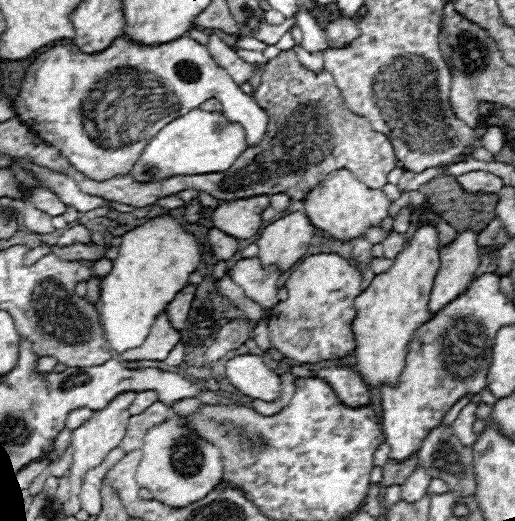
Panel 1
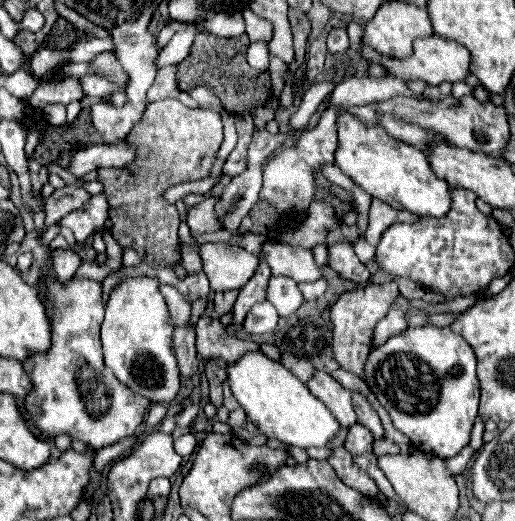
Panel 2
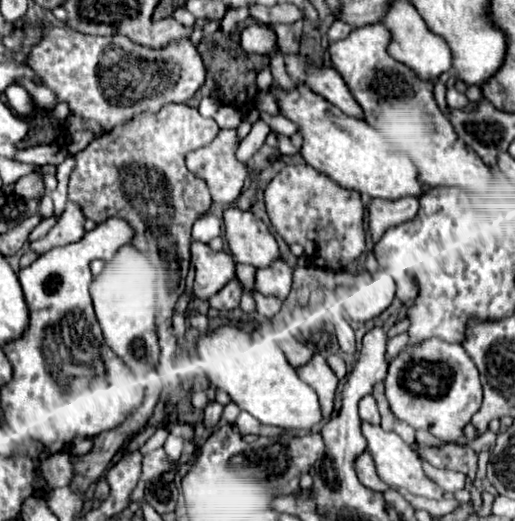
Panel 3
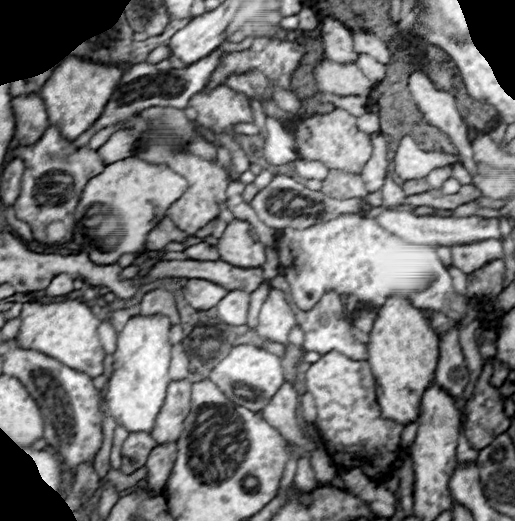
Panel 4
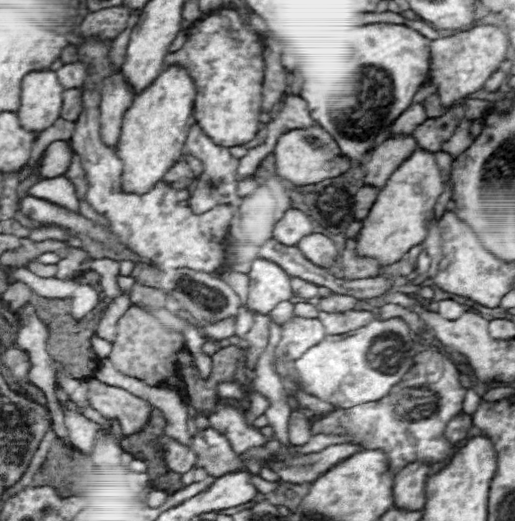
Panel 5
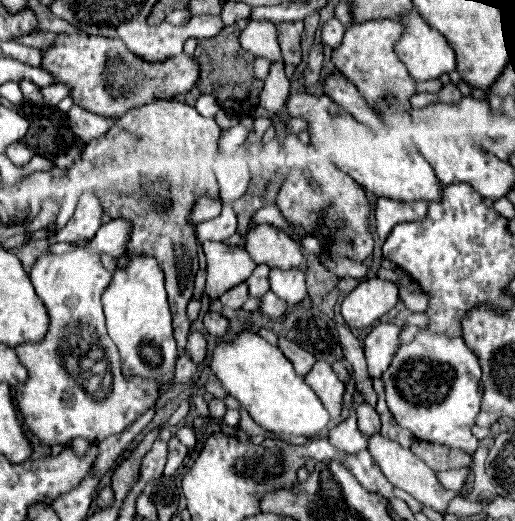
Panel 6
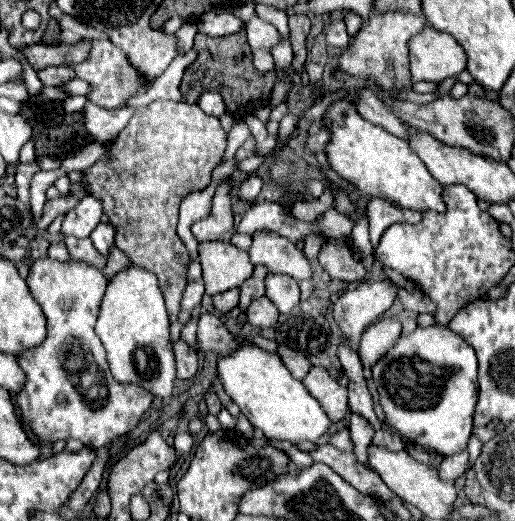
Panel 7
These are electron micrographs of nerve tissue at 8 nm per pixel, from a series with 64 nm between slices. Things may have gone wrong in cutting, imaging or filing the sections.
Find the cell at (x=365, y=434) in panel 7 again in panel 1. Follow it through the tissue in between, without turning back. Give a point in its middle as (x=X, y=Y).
(x=144, y=400)

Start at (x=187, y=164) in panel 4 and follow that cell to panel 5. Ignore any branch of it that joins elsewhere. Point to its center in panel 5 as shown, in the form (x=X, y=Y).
(x=299, y=333)

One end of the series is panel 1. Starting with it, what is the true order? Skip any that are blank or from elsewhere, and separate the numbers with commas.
1, 3, 6, 7, 2, 5, 4

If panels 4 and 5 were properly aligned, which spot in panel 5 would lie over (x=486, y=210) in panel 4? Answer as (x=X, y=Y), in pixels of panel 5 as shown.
(x=27, y=223)

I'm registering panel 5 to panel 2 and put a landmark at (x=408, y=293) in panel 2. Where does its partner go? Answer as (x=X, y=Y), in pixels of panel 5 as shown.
(x=271, y=107)

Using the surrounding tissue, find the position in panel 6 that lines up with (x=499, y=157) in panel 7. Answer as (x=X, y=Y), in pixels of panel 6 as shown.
(x=505, y=155)

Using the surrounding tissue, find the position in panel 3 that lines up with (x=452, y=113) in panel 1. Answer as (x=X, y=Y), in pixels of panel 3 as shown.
(x=160, y=37)

